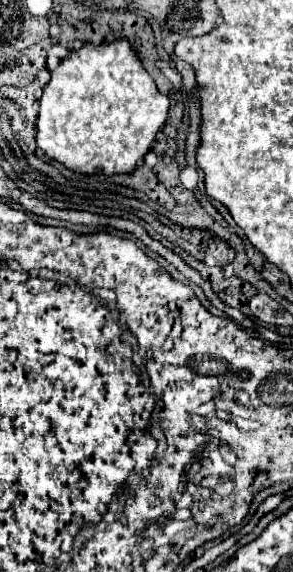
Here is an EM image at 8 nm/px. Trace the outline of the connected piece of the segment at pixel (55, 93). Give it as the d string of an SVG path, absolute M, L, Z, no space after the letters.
M125 39L101 45L85 43L81 49L71 51L51 73L51 81L45 85L39 99L35 141L47 157L79 175L95 175L97 171L103 171L105 175L133 173L137 163L149 151L157 131L167 121L169 103L169 97L155 87L155 81L143 69L139 57Z

